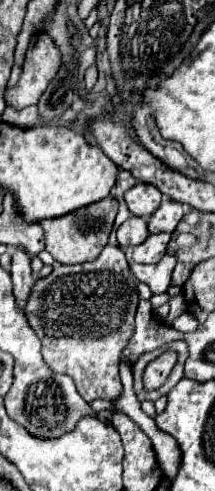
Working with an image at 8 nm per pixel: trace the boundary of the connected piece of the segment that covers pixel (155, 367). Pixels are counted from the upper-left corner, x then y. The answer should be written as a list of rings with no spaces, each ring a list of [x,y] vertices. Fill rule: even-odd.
[[[167,351],[163,353],[159,359],[151,361],[145,369],[145,375],[143,375],[143,381],[145,381],[145,387],[147,389],[157,389],[163,385],[163,381],[169,377],[173,365],[177,361],[177,353],[175,351]]]

